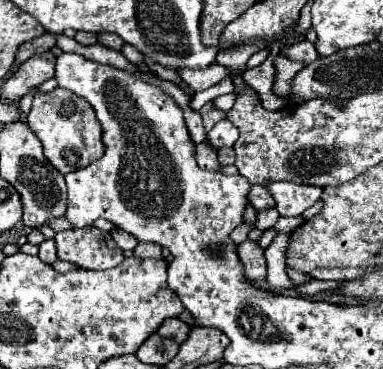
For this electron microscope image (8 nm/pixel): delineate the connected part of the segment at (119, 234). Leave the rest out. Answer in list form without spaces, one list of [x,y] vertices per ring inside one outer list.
[[[114,227],[114,229],[110,231],[110,235],[112,235],[112,239],[118,243],[118,247],[120,247],[122,251],[132,251],[132,249],[138,245],[138,241],[136,241],[128,231],[124,231],[124,229]]]

